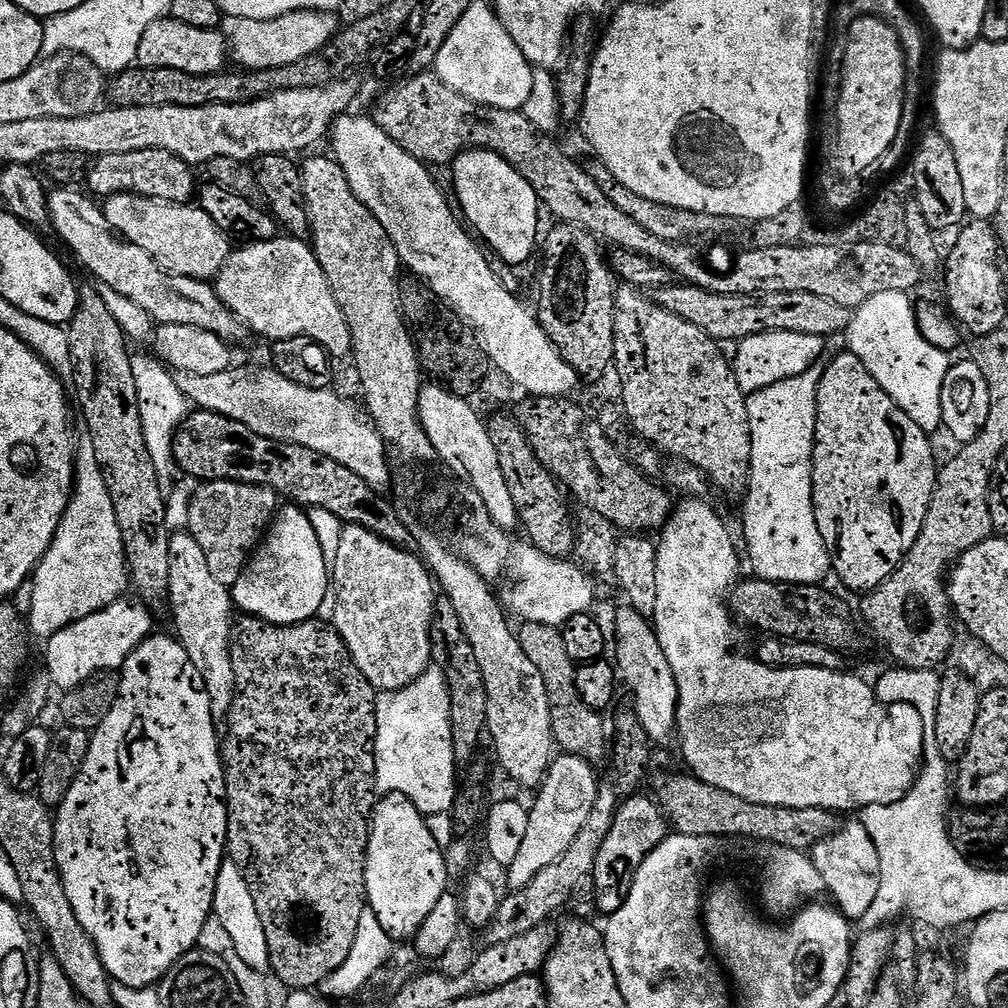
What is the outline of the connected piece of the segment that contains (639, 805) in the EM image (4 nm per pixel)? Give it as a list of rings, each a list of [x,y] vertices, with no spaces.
[[[644,795],[627,797],[617,807],[614,826],[610,826],[610,834],[606,834],[606,842],[602,842],[602,850],[598,850],[598,858],[594,862],[590,880],[593,885],[596,883],[596,904],[608,918],[626,906],[630,886],[634,886],[634,878],[642,862],[646,862],[648,855],[670,835],[668,817],[651,795]]]

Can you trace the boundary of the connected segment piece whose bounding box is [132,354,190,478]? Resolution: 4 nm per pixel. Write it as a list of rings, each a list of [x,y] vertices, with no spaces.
[[[133,355],[132,369],[138,390],[138,414],[142,414],[142,434],[146,438],[146,450],[150,450],[150,458],[157,474],[168,478],[174,472],[172,439],[175,438],[184,417],[188,415],[190,403],[176,385],[175,375],[159,361],[153,361],[146,356]]]

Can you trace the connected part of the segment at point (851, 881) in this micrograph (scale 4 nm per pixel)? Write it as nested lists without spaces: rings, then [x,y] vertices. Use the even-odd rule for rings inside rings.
[[[859,822],[841,823],[835,832],[811,845],[810,855],[818,874],[822,874],[827,895],[836,899],[835,907],[849,922],[863,921],[866,910],[874,906],[874,898],[880,889],[878,850],[874,850],[874,842],[870,834],[866,834],[866,826]]]

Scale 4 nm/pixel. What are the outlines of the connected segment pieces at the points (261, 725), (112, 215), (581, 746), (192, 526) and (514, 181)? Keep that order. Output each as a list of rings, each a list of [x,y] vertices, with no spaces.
[[[244,616],[238,624],[238,642],[232,646],[236,697],[232,709],[226,713],[228,737],[222,740],[224,761],[224,785],[228,795],[228,847],[231,863],[237,864],[248,879],[254,894],[254,906],[258,906],[258,918],[266,930],[266,942],[270,946],[271,975],[276,975],[288,990],[316,990],[321,982],[338,970],[350,957],[358,934],[358,922],[367,905],[366,854],[368,835],[372,829],[372,813],[378,803],[376,787],[376,697],[375,688],[354,666],[346,642],[337,634],[331,623],[323,624],[320,618],[303,620],[300,624],[267,624],[254,616]]]
[[[120,192],[117,196],[107,197],[103,201],[102,209],[106,222],[116,236],[146,250],[162,270],[172,275],[208,282],[220,273],[229,258],[229,236],[217,226],[214,218],[210,218],[210,214],[206,214],[206,210],[202,210],[195,203],[167,204],[164,200],[136,196],[133,192]]]
[[[539,622],[521,623],[518,628],[518,635],[522,642],[522,650],[526,650],[530,662],[538,666],[538,674],[542,674],[542,682],[546,682],[546,694],[550,698],[550,718],[552,719],[552,738],[555,747],[561,753],[570,756],[581,756],[584,760],[599,762],[605,759],[610,748],[610,740],[604,737],[604,716],[599,711],[592,709],[582,700],[578,686],[575,685],[575,674],[578,665],[566,654],[566,642],[562,642],[562,631],[554,625],[542,625]]]
[[[209,480],[201,483],[198,494],[194,494],[192,499],[187,531],[191,532],[194,538],[198,538],[198,546],[202,546],[206,562],[210,566],[210,571],[214,573],[214,578],[218,578],[218,582],[229,586],[238,582],[253,552],[259,548],[260,541],[272,527],[277,511],[278,497],[272,488],[263,488],[257,484],[239,484],[233,480]]]
[[[470,148],[461,152],[450,167],[456,193],[462,202],[462,216],[471,231],[508,264],[521,266],[526,263],[532,251],[535,248],[537,251],[538,237],[541,235],[542,205],[534,194],[534,186],[530,186],[530,182],[518,174],[509,160],[485,148]]]

